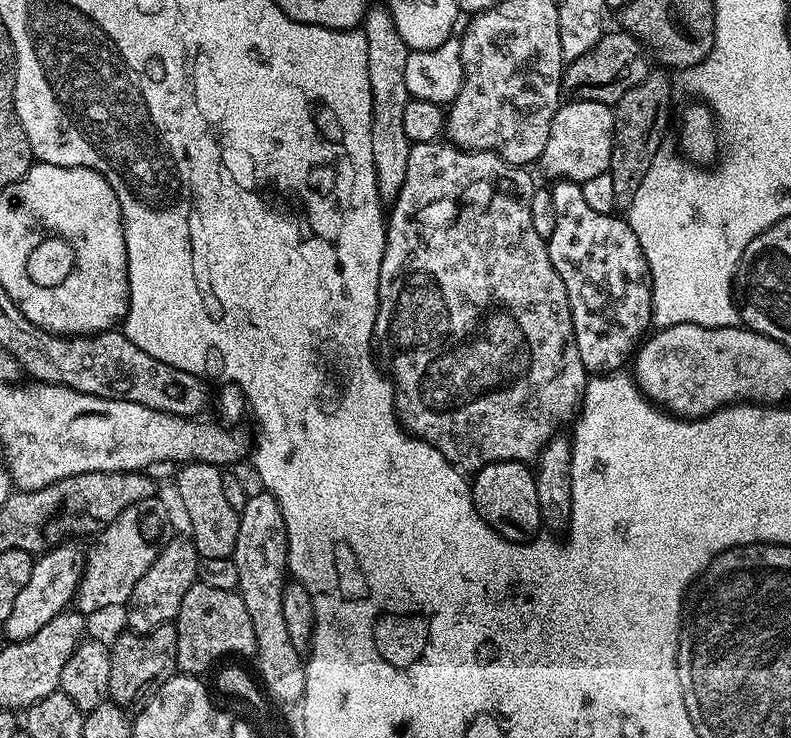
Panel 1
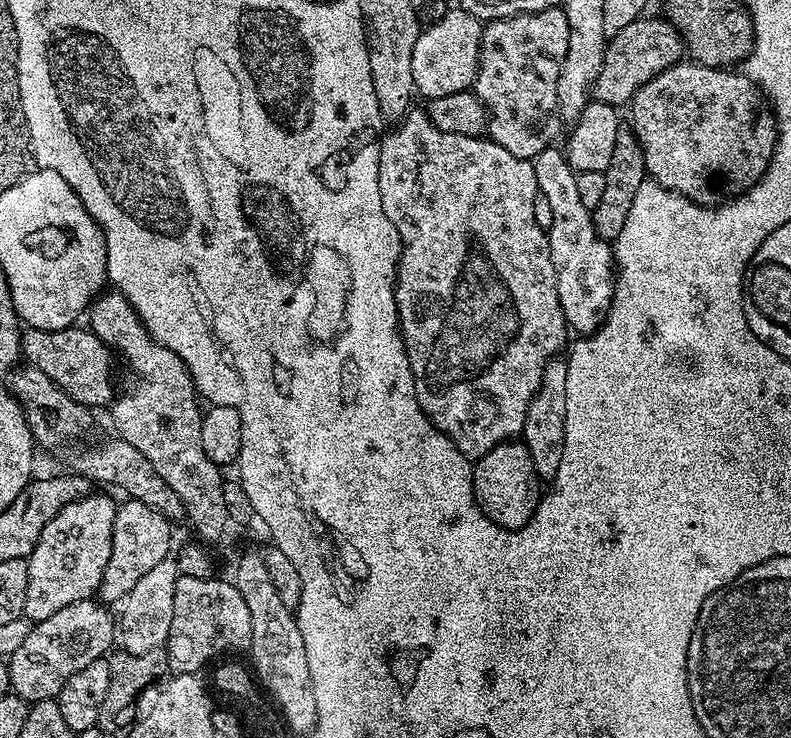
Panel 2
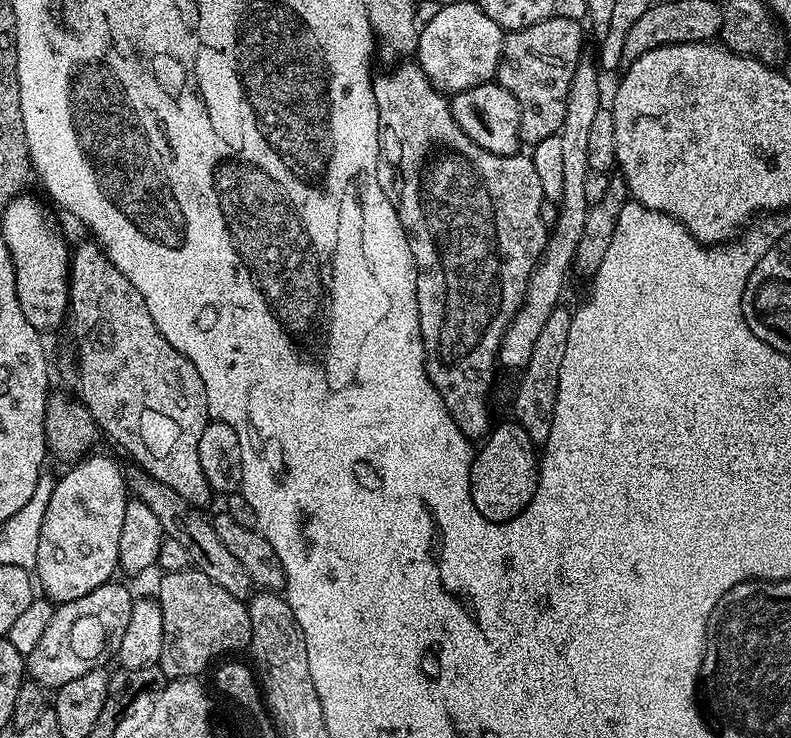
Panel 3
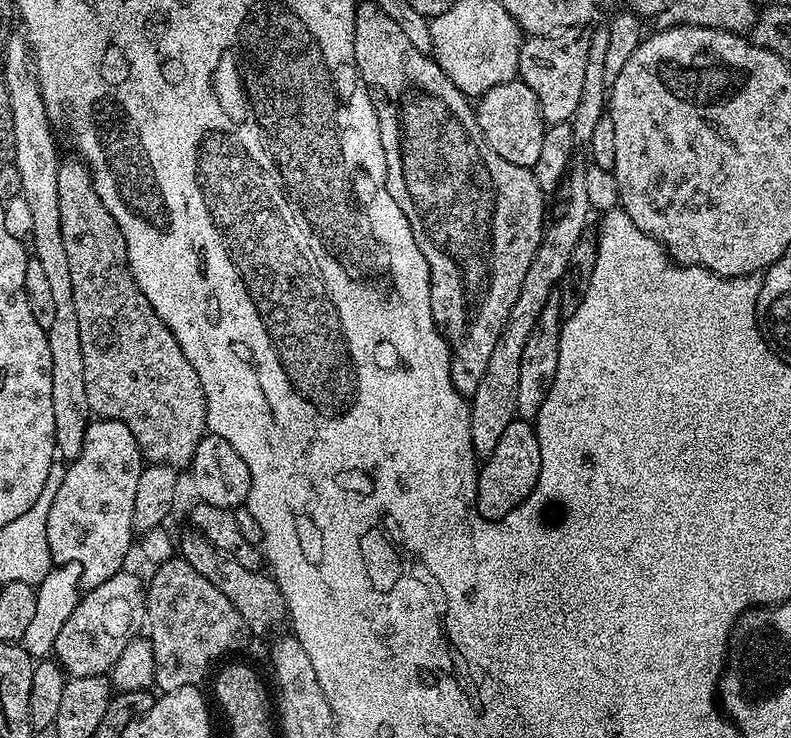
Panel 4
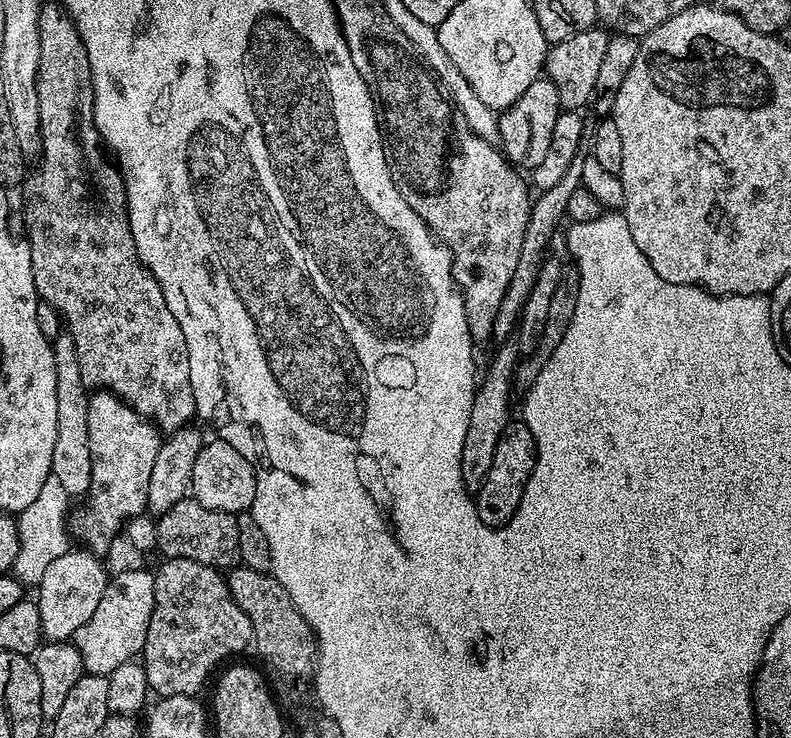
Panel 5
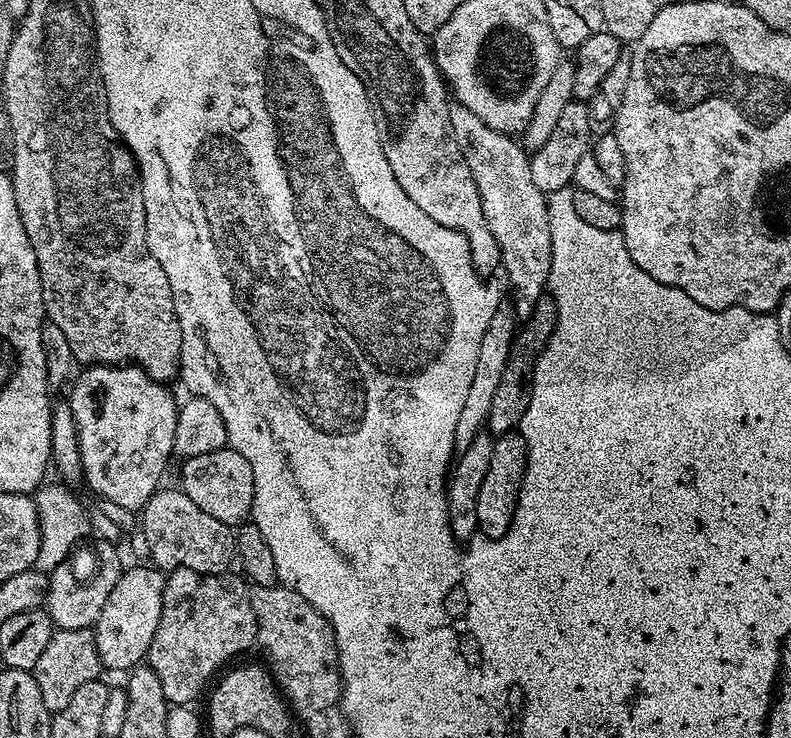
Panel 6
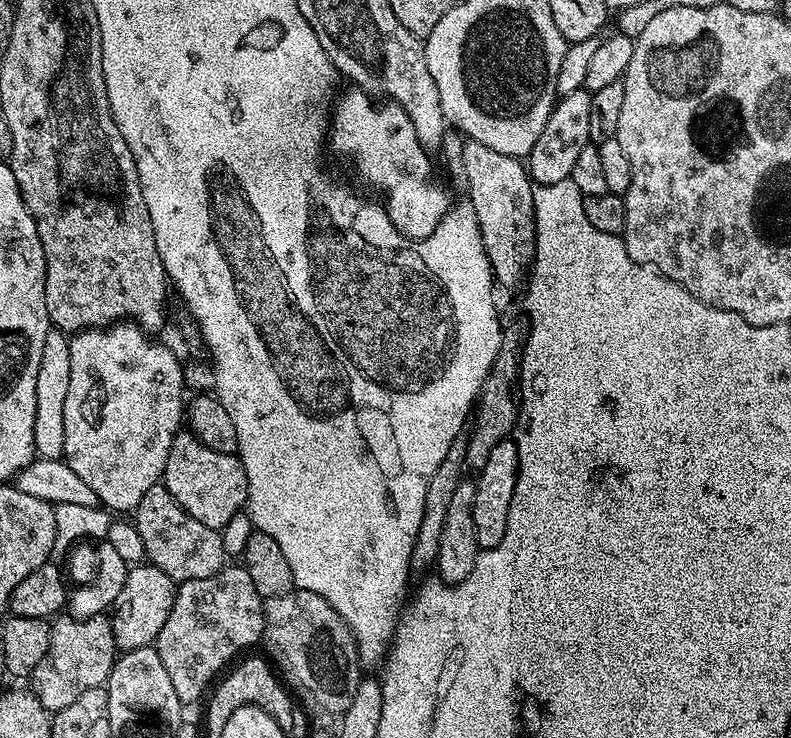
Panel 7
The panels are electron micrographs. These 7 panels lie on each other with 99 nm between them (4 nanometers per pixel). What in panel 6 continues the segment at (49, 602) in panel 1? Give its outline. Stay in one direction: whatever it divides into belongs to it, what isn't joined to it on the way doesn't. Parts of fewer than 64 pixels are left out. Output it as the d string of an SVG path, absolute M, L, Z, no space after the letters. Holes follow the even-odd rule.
M94 364L83 369L84 372L75 377L74 383L71 385L72 397L67 397L66 403L70 410L73 411L74 422L76 423L78 446L81 452L81 466L83 468L83 479L88 482L89 486L97 492L97 497L109 500L110 502L118 502L118 506L126 506L133 510L143 509L144 504L151 496L161 487L160 479L164 476L164 467L168 464L168 459L173 459L174 453L174 430L176 429L176 410L178 400L175 400L170 393L167 392L165 385L158 380L151 380L141 368L137 368L132 364Z

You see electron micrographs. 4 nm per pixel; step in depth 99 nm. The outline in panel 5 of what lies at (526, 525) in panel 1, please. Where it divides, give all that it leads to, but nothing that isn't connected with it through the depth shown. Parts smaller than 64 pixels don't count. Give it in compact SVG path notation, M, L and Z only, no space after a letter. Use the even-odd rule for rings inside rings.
M513 419L506 426L506 430L498 442L498 450L494 450L494 463L490 466L490 474L486 474L486 482L482 482L480 491L474 496L474 500L476 500L474 515L483 524L491 528L502 528L512 518L514 510L518 510L518 502L522 502L524 487L534 470L535 461L534 434L530 434L523 419Z

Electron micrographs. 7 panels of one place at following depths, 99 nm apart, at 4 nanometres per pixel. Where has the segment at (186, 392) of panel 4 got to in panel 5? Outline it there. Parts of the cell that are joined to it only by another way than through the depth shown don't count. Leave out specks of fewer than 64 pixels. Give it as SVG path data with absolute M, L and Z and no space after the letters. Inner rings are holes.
M45 3L40 10L40 69L36 75L36 85L38 86L38 114L40 115L40 172L34 173L33 176L31 173L27 177L28 201L24 204L24 220L28 223L26 239L30 246L30 262L34 270L37 297L60 313L66 321L66 332L74 342L79 369L82 372L82 382L88 390L113 392L118 399L127 402L139 416L151 420L161 433L171 434L179 428L189 427L196 416L196 399L194 390L190 386L190 358L186 350L186 334L182 334L182 326L178 326L178 318L170 314L170 306L166 306L162 286L158 286L154 274L150 274L150 270L138 258L138 250L134 246L134 234L130 230L128 221L128 199L124 193L124 177L121 176L113 157L106 151L94 122L94 82L84 38L78 34L72 17L59 3Z

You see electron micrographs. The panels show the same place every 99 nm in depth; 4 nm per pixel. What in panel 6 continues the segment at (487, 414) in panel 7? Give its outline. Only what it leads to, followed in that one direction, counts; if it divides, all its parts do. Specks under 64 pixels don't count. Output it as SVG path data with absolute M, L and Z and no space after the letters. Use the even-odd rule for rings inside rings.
M545 298L534 306L534 314L519 329L510 350L510 358L506 358L506 366L502 369L502 382L498 382L498 391L494 394L494 406L490 406L486 428L493 437L501 436L521 427L526 414L526 406L530 406L534 366L538 362L541 350L547 346L555 325L556 303L551 298Z

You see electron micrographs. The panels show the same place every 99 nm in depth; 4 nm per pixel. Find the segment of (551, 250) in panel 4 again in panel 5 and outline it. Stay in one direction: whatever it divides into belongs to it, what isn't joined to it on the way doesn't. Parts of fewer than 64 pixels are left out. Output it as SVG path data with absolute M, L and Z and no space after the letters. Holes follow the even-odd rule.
M504 342L497 348L500 349L497 350L496 357L479 377L474 406L470 406L470 427L466 429L462 442L460 482L472 494L479 492L482 482L486 482L486 474L490 474L490 466L494 463L494 450L498 450L498 442L510 423L508 411L512 408L516 366L522 359L522 353L515 343Z

